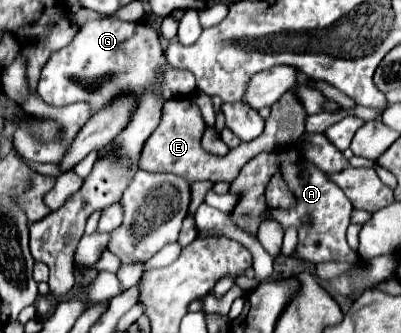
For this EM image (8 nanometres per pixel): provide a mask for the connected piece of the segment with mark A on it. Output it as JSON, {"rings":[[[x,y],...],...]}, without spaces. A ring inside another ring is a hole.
{"rings":[[[294,145],[280,151],[258,153],[230,183],[230,193],[238,195],[238,203],[230,213],[230,219],[238,229],[256,237],[258,227],[268,219],[280,223],[284,231],[294,227],[298,231],[298,247],[294,251],[298,261],[318,265],[328,261],[350,263],[360,259],[346,243],[352,203],[324,171],[308,163],[306,157],[302,159],[302,153]],[[306,217],[310,217],[310,221],[302,221]]]}

